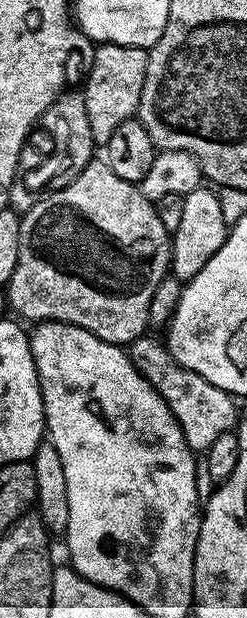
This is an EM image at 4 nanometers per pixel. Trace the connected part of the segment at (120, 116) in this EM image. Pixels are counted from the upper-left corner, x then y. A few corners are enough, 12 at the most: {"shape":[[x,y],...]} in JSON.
{"shape":[[97,44],[83,95],[93,143],[136,117],[149,53]]}

